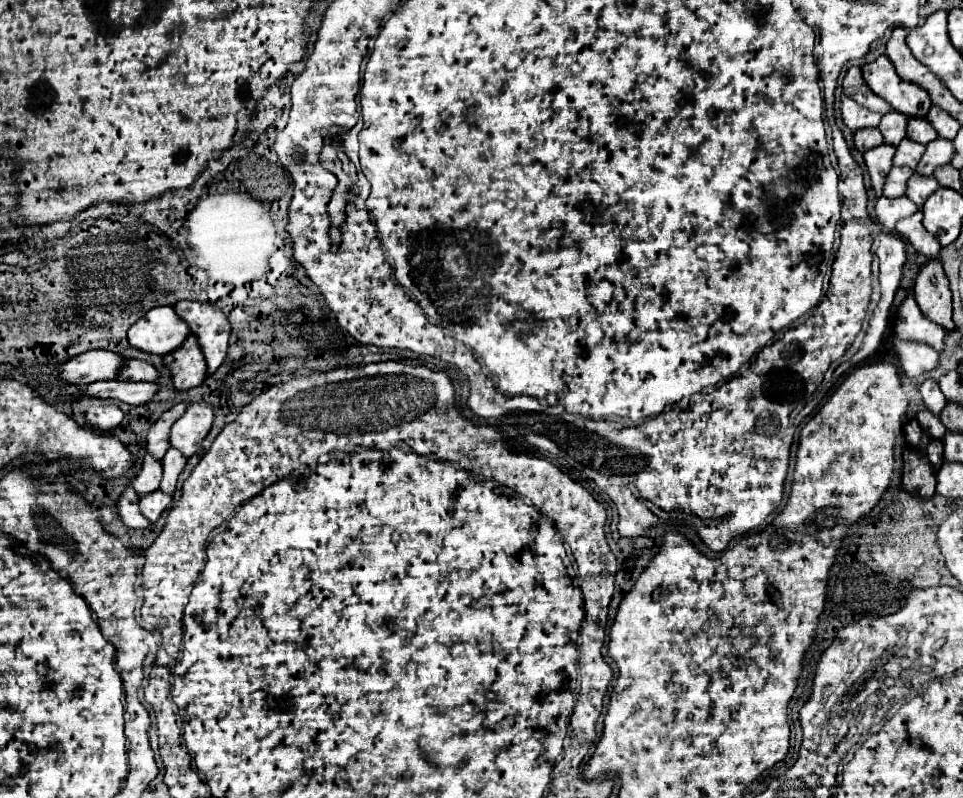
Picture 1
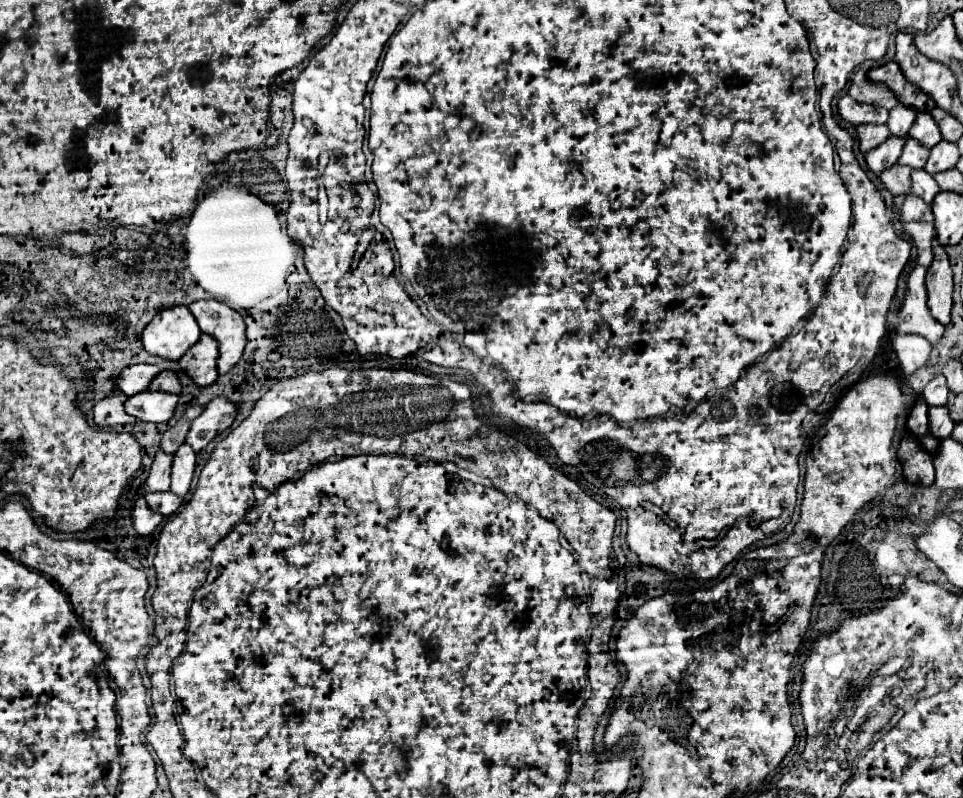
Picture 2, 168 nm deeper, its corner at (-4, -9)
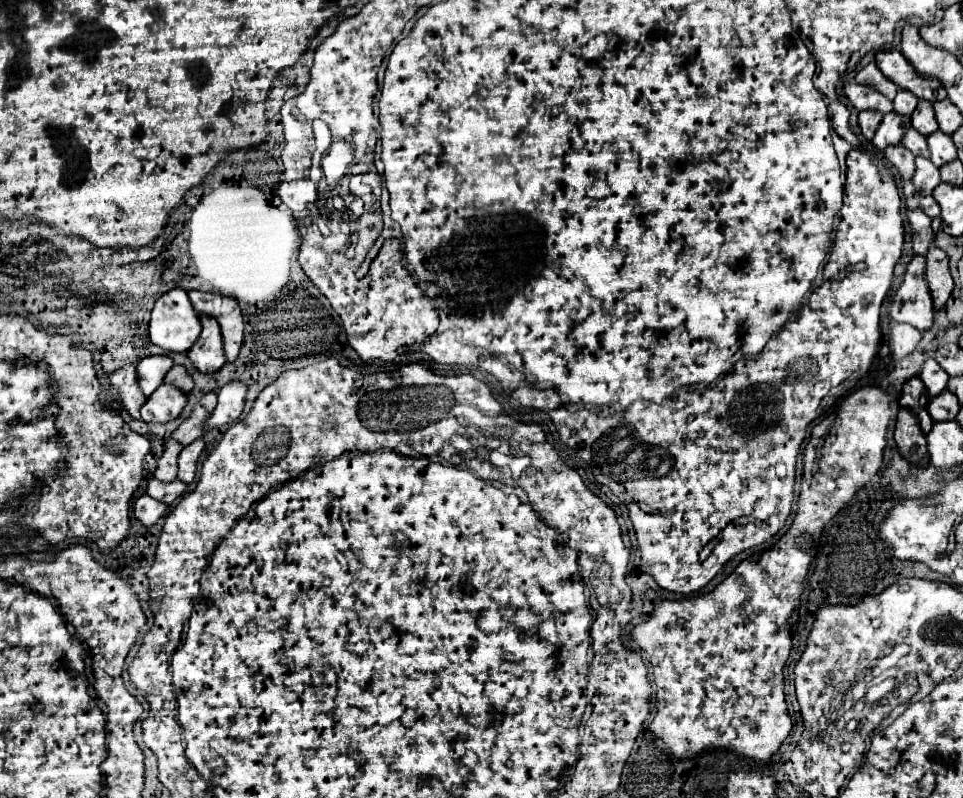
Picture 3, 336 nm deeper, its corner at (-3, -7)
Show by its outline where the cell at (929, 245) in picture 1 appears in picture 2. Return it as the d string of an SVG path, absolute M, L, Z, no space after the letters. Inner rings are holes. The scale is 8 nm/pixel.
M909 222L909 224L905 224L905 232L915 242L915 248L917 248L917 264L929 268L929 264L933 262L931 240L935 236L935 226L931 222Z

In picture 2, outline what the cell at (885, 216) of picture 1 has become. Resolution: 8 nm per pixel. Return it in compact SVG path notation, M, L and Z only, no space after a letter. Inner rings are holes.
M907 194L901 202L901 206L899 206L899 198L895 202L897 202L897 208L901 212L901 222L913 222L913 220L931 222L933 220L931 208L923 200L919 200L915 194Z

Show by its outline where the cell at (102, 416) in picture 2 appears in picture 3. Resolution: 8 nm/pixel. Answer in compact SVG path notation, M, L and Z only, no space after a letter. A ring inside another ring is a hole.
M130 364L126 368L116 370L114 374L110 374L110 388L108 388L108 396L112 396L114 400L120 402L120 406L132 416L132 418L140 418L140 406L146 400L146 396L142 394L142 390L138 390L138 382L136 382L136 366Z

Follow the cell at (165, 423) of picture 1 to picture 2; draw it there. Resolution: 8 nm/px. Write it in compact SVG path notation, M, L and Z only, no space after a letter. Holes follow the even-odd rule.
M189 406L189 408L183 412L183 416L179 418L179 422L177 422L175 426L171 426L171 428L163 434L161 448L163 448L165 452L169 452L169 454L177 452L179 446L185 442L185 436L187 436L187 432L189 432L191 422L193 422L203 410L205 410L205 406Z

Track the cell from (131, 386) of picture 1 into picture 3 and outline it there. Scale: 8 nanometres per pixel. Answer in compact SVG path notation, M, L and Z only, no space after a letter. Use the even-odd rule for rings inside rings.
M162 384L146 398L146 402L140 408L140 414L142 414L144 422L162 422L164 424L164 422L178 418L184 406L186 406L186 394L182 390L178 390L176 386Z

